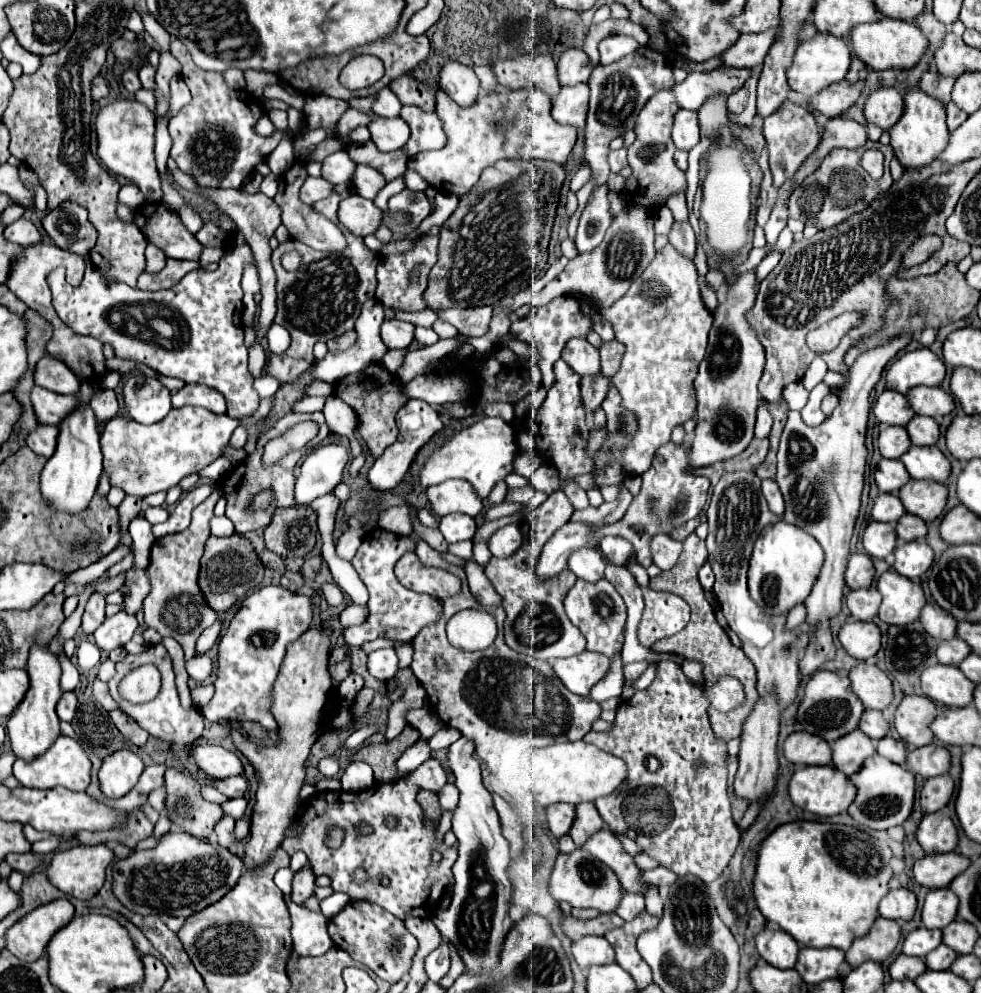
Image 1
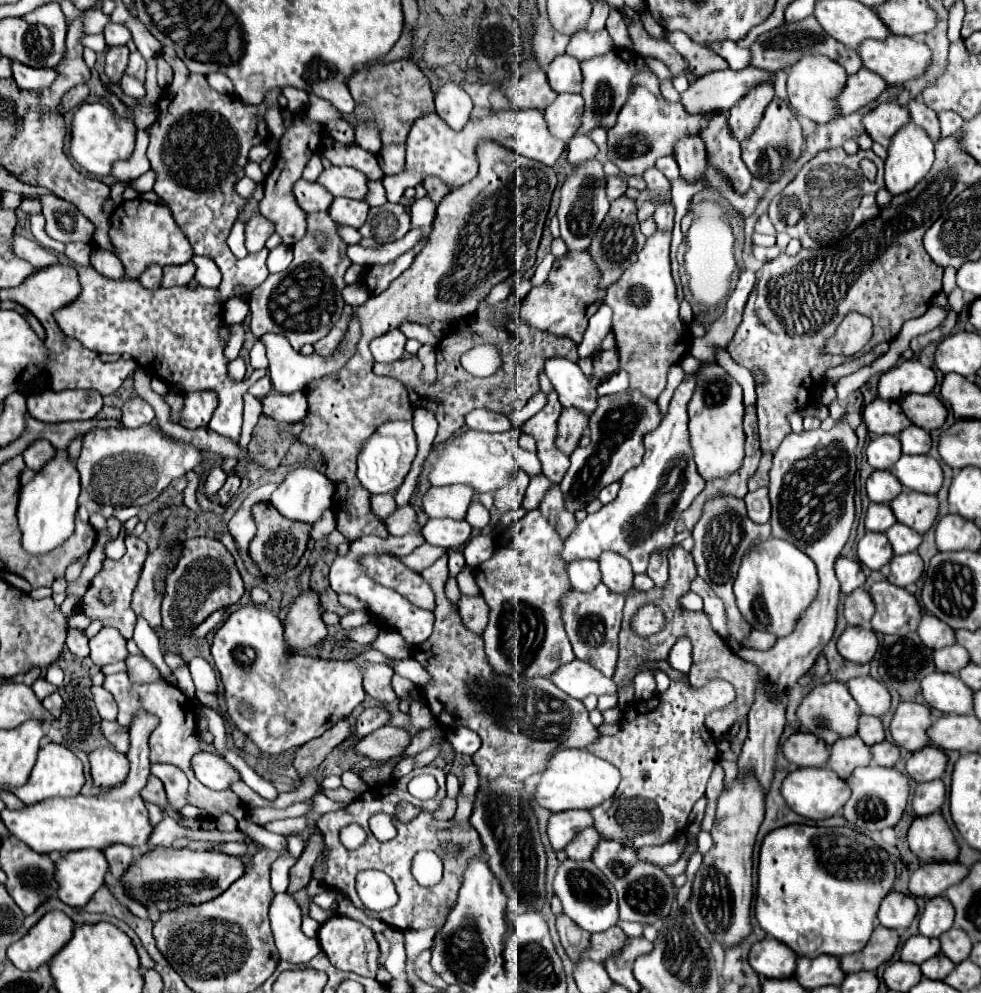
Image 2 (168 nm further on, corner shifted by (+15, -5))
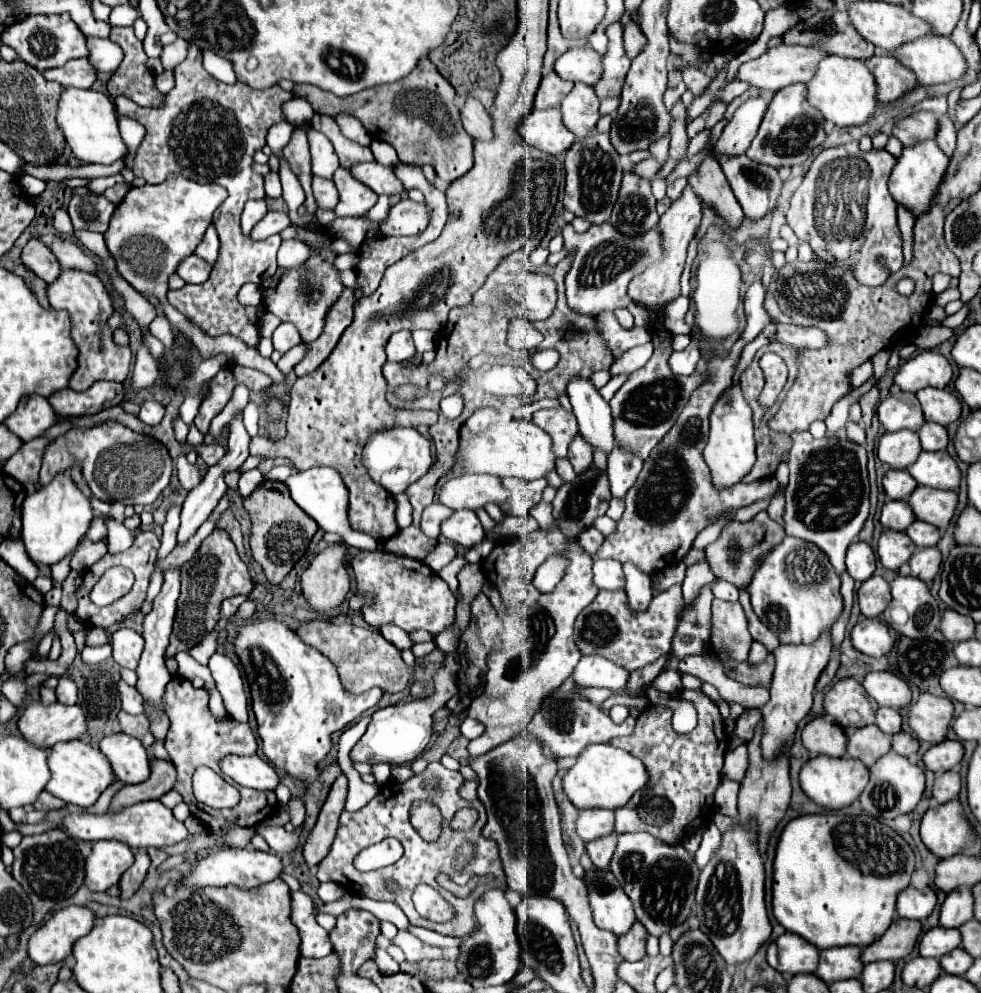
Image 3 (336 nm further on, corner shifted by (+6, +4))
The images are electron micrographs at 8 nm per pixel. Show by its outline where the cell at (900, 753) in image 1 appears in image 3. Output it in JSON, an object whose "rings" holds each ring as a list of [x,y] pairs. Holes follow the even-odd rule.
{"rings":[[[899,732],[891,738],[891,746],[901,756],[911,756],[919,750],[919,740],[909,732]]]}

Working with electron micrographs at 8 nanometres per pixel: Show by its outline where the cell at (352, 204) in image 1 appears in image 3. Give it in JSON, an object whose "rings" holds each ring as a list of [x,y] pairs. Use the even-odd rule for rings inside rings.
{"rings":[[[337,168],[333,182],[341,196],[333,210],[337,216],[361,216],[377,202],[377,194],[371,188],[361,186],[361,182],[355,180],[353,174],[345,168]]]}

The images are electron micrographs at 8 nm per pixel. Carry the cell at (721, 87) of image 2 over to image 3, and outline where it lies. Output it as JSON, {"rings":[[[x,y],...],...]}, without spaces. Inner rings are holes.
{"rings":[[[781,44],[777,48],[769,48],[757,60],[743,64],[737,78],[747,80],[751,86],[755,86],[759,90],[775,92],[775,90],[781,90],[781,88],[795,84],[795,82],[809,82],[817,72],[817,64],[825,56],[827,56],[827,52],[823,48],[817,48],[817,46],[785,46],[785,44]]]}

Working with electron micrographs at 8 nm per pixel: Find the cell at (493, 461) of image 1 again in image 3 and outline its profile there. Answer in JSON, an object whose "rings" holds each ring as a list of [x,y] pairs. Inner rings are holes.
{"rings":[[[511,420],[509,424],[493,426],[483,434],[473,435],[465,425],[459,436],[459,448],[456,452],[461,472],[493,474],[499,478],[517,476],[521,480],[535,480],[547,476],[555,468],[555,454],[551,436],[525,420]]]}

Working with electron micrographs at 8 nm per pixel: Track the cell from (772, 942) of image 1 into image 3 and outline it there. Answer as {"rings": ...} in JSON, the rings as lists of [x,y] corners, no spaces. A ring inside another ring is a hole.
{"rings":[[[785,932],[769,944],[767,962],[781,974],[809,974],[817,970],[819,950],[799,934]]]}

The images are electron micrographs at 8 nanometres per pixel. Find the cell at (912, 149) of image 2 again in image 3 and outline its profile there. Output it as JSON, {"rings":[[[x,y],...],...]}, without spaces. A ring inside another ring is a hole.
{"rings":[[[919,142],[917,146],[903,148],[903,154],[897,160],[893,174],[889,178],[889,192],[897,204],[901,204],[915,218],[919,218],[931,208],[931,202],[939,190],[947,166],[949,166],[949,158],[939,150],[937,142]]]}

